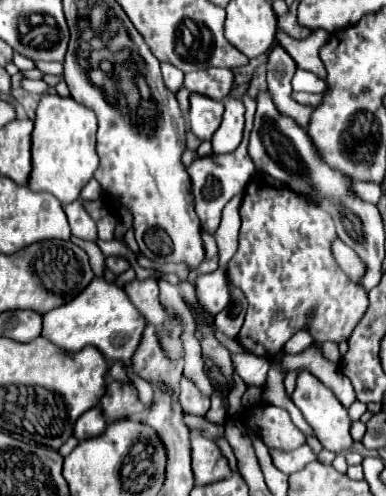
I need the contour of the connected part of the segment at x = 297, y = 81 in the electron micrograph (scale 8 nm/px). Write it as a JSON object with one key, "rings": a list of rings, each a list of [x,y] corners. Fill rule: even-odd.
{"rings":[[[297,69],[293,77],[293,91],[307,91],[307,93],[323,93],[327,87],[325,81],[321,81],[317,75]]]}

